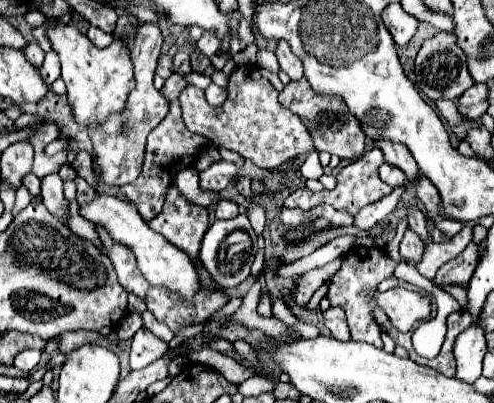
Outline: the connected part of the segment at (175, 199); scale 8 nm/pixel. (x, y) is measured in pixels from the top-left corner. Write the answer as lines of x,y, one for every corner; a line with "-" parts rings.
173,184
171,190
167,190
161,214
155,216
149,226
163,234
171,244
181,248
195,264
201,238
209,228
209,210
189,202

